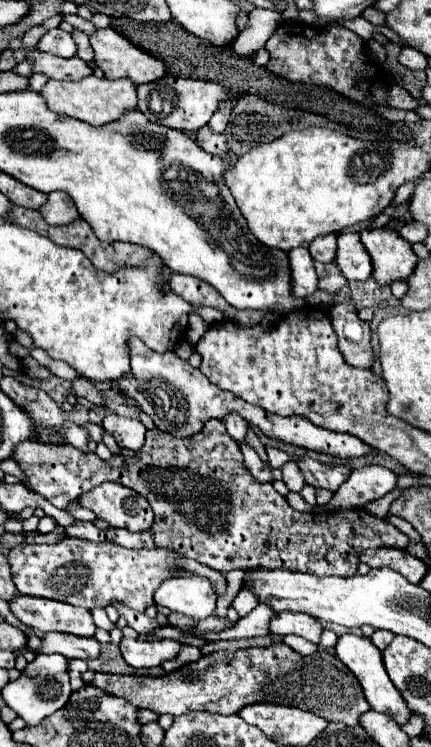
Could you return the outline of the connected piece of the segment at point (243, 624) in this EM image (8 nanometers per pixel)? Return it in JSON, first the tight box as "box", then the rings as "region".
{"box":[183,602,274,641],"region":[[[260,602],[260,604],[258,604],[258,606],[256,606],[248,616],[240,618],[233,627],[225,629],[222,632],[199,633],[187,631],[183,633],[202,636],[202,638],[208,638],[209,641],[265,636],[269,634],[269,622],[272,616],[274,616],[274,610],[272,610],[266,602]]]}

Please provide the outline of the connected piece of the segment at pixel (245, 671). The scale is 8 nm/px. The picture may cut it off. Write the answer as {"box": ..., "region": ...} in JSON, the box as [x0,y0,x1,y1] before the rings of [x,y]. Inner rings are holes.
{"box":[92,644,370,726],"region":[[[286,644],[204,654],[198,662],[184,664],[182,668],[164,676],[116,676],[96,672],[92,684],[126,698],[138,708],[148,708],[156,714],[172,716],[180,716],[192,710],[238,714],[248,704],[270,702],[310,710],[328,722],[344,722],[348,726],[356,726],[360,714],[370,708],[356,676],[338,656],[326,650],[316,650],[310,656],[300,656]]]}

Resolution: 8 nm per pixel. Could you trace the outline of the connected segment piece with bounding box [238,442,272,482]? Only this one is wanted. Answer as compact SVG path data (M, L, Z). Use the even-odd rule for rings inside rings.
M240 442L238 446L240 446L240 450L242 450L246 470L248 470L258 482L272 482L270 468L268 468L268 464L264 464L264 462L260 460L260 456L256 454L256 450L254 450L250 444L246 444L246 442Z

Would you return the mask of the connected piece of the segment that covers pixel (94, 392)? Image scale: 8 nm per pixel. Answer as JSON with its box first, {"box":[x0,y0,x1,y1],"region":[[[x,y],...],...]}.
{"box":[72,376,102,404],"region":[[[80,376],[72,380],[72,392],[74,392],[76,396],[88,398],[92,404],[102,404],[102,398],[100,398],[98,388],[96,388],[92,382],[88,382],[88,380],[80,378]]]}

